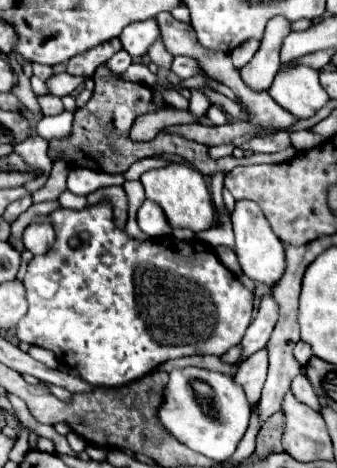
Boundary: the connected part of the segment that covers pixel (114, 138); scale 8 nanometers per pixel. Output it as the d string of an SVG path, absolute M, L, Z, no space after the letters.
M100 66L96 70L96 90L92 94L92 98L88 100L88 104L80 110L76 110L74 114L74 124L72 124L72 134L62 138L62 140L50 140L50 148L48 148L48 156L56 162L56 160L64 160L66 164L74 166L74 168L88 168L88 170L96 170L96 172L108 172L108 174L122 174L126 172L136 160L142 158L150 158L150 156L162 156L162 154L172 154L172 156L180 156L182 160L190 162L198 172L212 176L214 172L222 170L222 172L230 172L234 166L240 164L262 164L262 162L286 162L290 160L296 150L288 148L282 150L278 154L252 154L248 158L234 158L234 156L226 156L220 160L212 160L208 156L208 148L188 140L180 134L168 134L168 136L158 136L154 138L154 142L132 142L128 136L120 134L114 130L112 126L112 112L116 108L118 102L126 102L126 106L134 112L134 114L146 114L146 112L156 112L160 110L160 106L156 106L152 90L144 84L132 84L132 82L124 82L114 78L116 74L112 74L110 70L106 70L106 66Z

